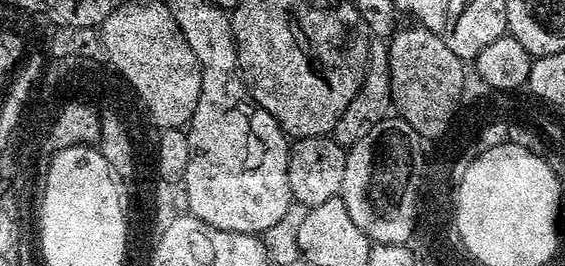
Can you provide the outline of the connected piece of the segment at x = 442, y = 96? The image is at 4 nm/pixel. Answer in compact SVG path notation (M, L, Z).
M416 27L417 29L401 29L393 38L388 38L387 41L387 72L389 75L389 95L391 98L391 105L398 109L400 120L406 121L408 125L413 128L413 130L418 133L420 130L425 130L425 132L438 132L441 130L441 125L445 117L449 117L449 105L453 104L454 100L457 97L457 89L459 87L459 82L467 76L467 69L463 62L457 58L455 51L451 51L451 47L447 47L444 36L439 33L432 33L430 29L424 27Z

